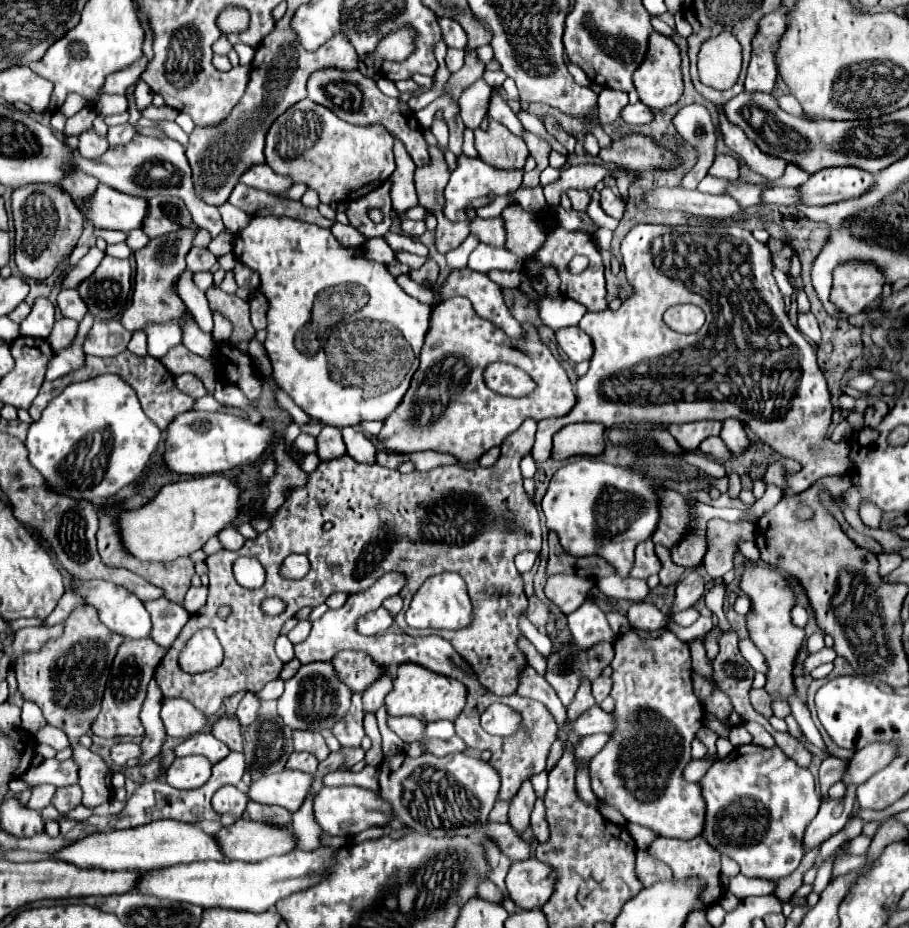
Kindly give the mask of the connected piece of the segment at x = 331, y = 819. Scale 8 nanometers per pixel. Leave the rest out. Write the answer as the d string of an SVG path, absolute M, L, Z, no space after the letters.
M322 787L314 797L314 817L326 835L344 835L352 837L372 825L386 827L394 811L384 799L362 787Z

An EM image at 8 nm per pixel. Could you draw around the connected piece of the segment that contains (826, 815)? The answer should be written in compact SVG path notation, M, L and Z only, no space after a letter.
M848 787L848 797L842 801L832 801L826 799L820 805L818 815L814 817L814 821L808 825L806 833L804 833L804 853L816 849L820 843L824 843L828 837L832 837L834 833L838 833L840 829L844 829L844 825L850 819L850 811L852 811L852 803L854 803L854 795L856 787Z

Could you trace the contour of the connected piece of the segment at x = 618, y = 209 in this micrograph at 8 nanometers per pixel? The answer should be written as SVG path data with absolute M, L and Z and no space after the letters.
M604 187L600 191L600 205L604 209L606 215L614 217L614 219L622 219L622 213L624 213L624 203L620 197L616 197L608 187Z

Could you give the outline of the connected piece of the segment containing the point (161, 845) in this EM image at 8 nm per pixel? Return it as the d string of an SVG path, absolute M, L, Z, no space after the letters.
M152 821L134 829L94 833L86 835L72 845L62 847L60 851L50 853L48 857L74 863L80 869L102 869L102 871L150 871L158 867L172 867L178 863L192 861L224 861L224 855L218 849L218 843L212 835L206 835L198 827L180 821Z

